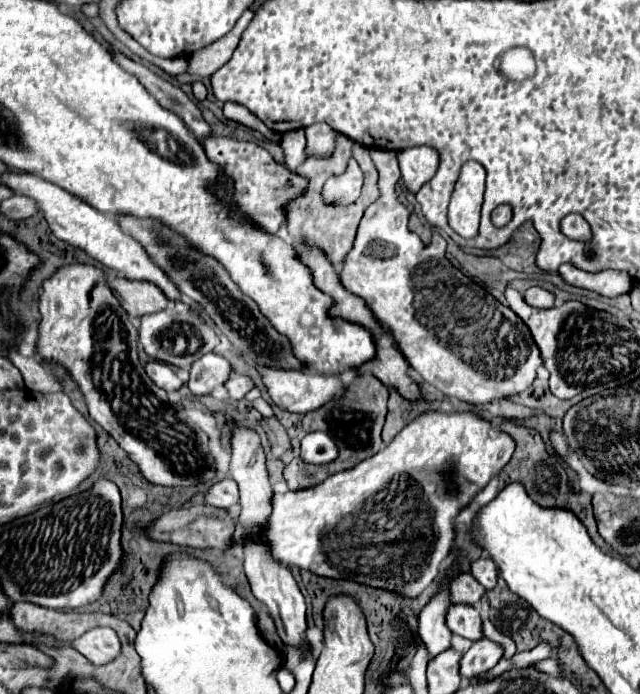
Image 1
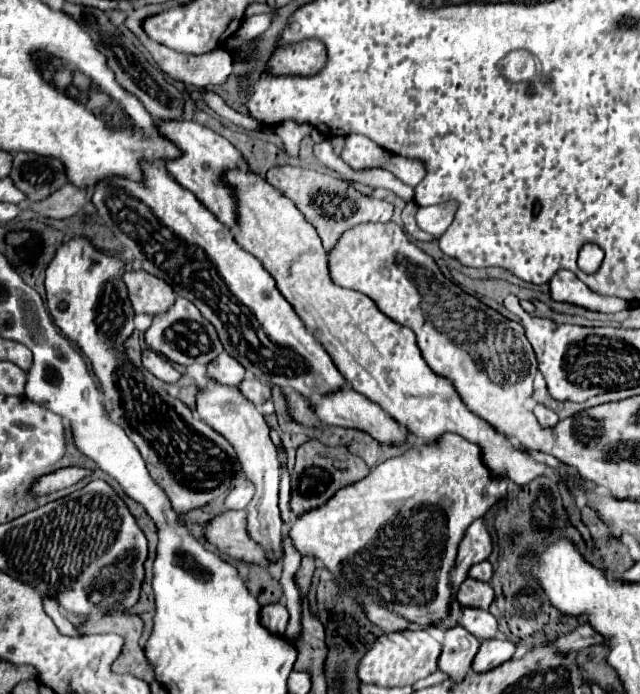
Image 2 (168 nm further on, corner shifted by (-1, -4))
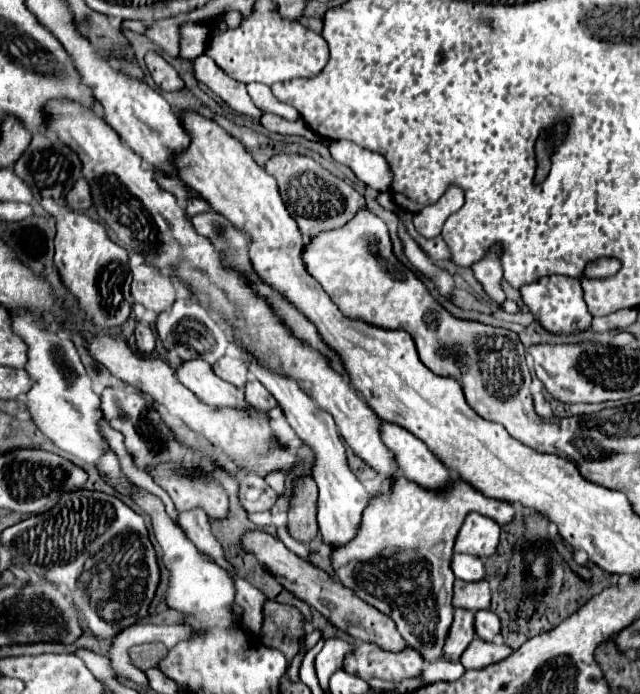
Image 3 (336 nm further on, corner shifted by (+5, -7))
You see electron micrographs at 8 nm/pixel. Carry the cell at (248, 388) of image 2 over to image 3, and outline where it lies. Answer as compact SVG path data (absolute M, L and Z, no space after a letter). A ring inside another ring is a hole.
M256 378L248 380L248 384L244 388L244 394L246 394L246 402L256 410L266 410L268 412L274 406L278 406L278 402L272 398L272 394Z

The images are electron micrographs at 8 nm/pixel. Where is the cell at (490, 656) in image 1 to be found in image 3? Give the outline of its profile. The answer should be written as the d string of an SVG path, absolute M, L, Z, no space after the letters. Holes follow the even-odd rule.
M474 638L474 642L470 642L466 652L460 656L460 664L466 666L466 670L474 670L474 668L478 670L478 668L486 668L490 664L496 664L510 654L512 654L512 648L506 644L498 646L498 644L486 642L482 638Z

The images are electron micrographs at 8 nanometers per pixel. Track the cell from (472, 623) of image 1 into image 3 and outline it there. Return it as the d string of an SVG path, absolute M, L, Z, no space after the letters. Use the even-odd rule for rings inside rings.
M478 610L476 612L476 634L482 640L492 642L494 636L500 632L500 618L492 610Z

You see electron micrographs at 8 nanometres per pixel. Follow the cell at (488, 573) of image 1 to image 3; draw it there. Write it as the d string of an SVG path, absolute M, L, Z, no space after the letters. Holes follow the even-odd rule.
M454 552L450 566L452 566L454 576L460 578L460 580L474 582L474 580L482 580L484 578L484 564L482 564L482 560L478 556Z

